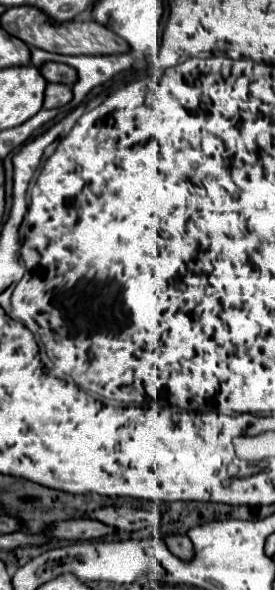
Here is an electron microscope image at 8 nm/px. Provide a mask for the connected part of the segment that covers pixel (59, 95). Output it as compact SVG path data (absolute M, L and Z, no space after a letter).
M48 85L46 97L44 97L44 109L62 107L72 101L72 89L68 85Z

